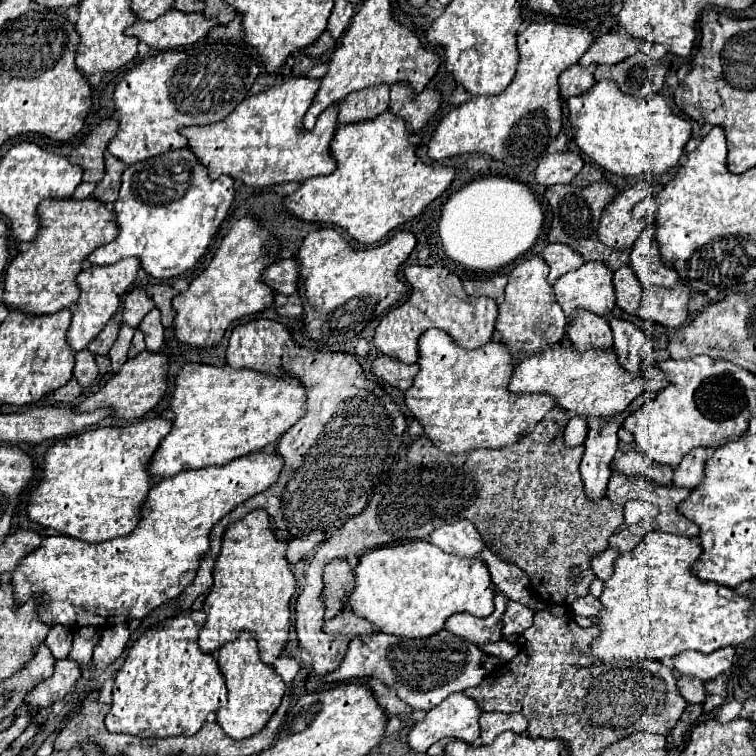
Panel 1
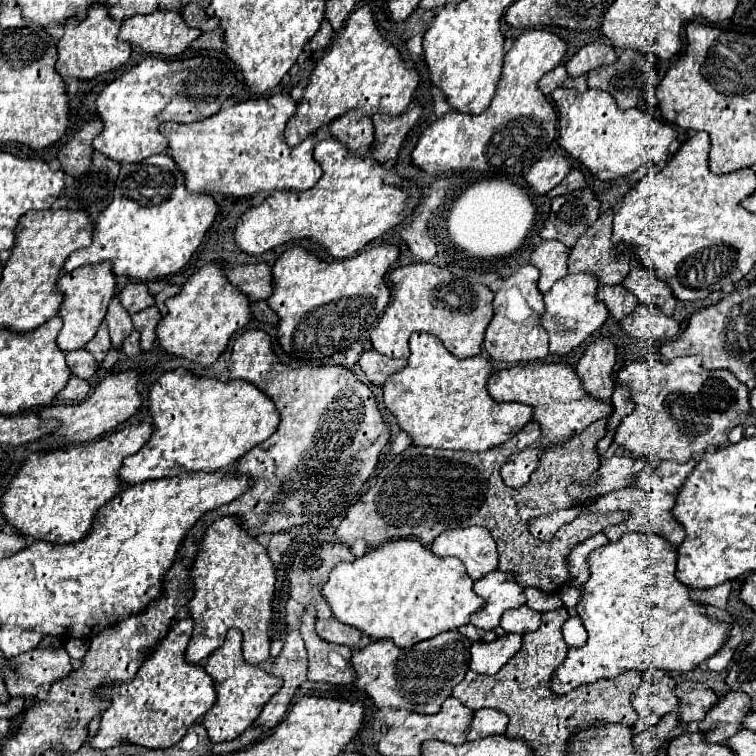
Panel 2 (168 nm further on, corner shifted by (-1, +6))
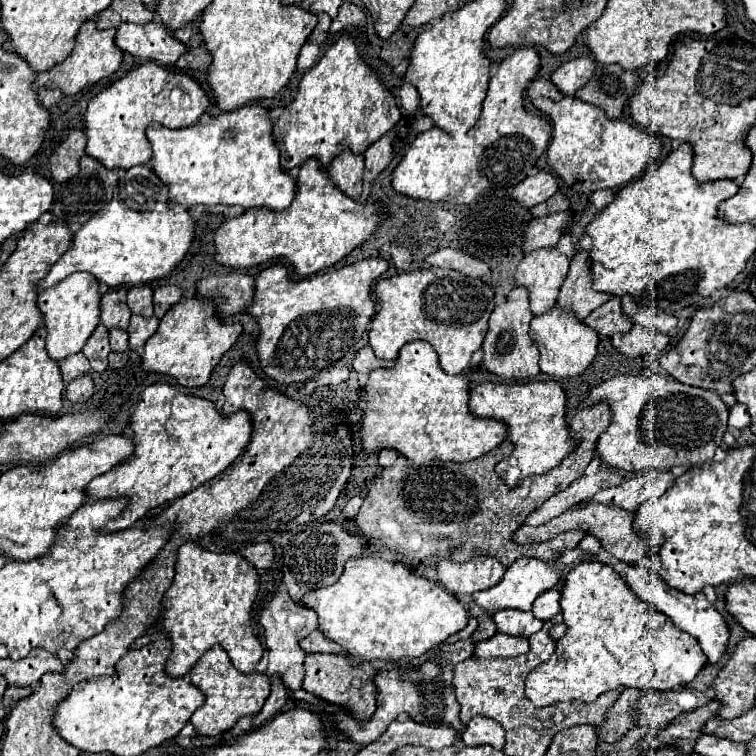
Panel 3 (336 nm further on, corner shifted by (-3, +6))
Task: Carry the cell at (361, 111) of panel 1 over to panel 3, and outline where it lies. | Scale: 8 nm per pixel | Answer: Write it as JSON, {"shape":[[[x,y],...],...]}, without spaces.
{"shape":[[[343,151],[327,169],[331,181],[347,193],[351,199],[361,197],[361,177],[363,177],[363,155],[353,155],[351,151]]]}

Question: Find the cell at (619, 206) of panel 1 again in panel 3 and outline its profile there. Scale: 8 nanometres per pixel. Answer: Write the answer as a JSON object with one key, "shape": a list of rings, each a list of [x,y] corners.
{"shape":[[[579,251],[571,259],[567,279],[561,287],[561,293],[557,299],[559,309],[571,309],[571,313],[575,313],[575,317],[579,317],[579,321],[583,321],[587,317],[587,313],[591,313],[593,309],[597,309],[599,305],[603,305],[609,299],[611,299],[611,295],[597,293],[591,287],[589,255],[587,255],[587,251]]]}

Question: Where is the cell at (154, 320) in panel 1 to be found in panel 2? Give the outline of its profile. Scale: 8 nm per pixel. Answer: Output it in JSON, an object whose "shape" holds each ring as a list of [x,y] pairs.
{"shape":[[[155,305],[133,315],[133,325],[141,333],[141,349],[143,351],[149,351],[155,345],[155,341],[157,341],[155,329],[157,329],[159,321],[161,321],[161,313]]]}

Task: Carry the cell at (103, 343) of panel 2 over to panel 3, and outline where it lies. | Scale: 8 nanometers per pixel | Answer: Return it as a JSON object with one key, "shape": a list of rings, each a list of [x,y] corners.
{"shape":[[[99,325],[93,335],[87,339],[87,343],[83,345],[83,355],[89,359],[91,371],[103,373],[107,369],[107,355],[111,353],[109,349],[109,333],[103,325]]]}

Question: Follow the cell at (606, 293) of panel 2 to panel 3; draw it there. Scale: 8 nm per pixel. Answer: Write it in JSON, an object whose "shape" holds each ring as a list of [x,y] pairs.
{"shape":[[[611,297],[607,303],[597,307],[587,319],[585,325],[591,325],[601,337],[611,337],[613,333],[627,333],[631,329],[631,321],[621,311],[621,299]]]}

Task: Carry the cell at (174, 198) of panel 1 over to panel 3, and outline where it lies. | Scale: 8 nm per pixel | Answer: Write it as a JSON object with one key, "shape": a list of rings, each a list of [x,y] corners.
{"shape":[[[149,167],[127,169],[117,183],[113,199],[73,233],[71,247],[39,281],[39,289],[63,281],[73,271],[87,271],[107,287],[139,285],[167,275],[185,257],[193,239],[191,215],[181,205],[169,207],[167,199],[167,185]]]}

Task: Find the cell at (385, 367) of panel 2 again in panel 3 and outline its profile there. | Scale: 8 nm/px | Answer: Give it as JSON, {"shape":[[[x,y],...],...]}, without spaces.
{"shape":[[[367,345],[363,349],[357,351],[355,359],[353,359],[353,369],[361,375],[369,375],[373,369],[379,369],[379,367],[391,367],[393,361],[383,361],[383,359],[377,359],[373,349]]]}

